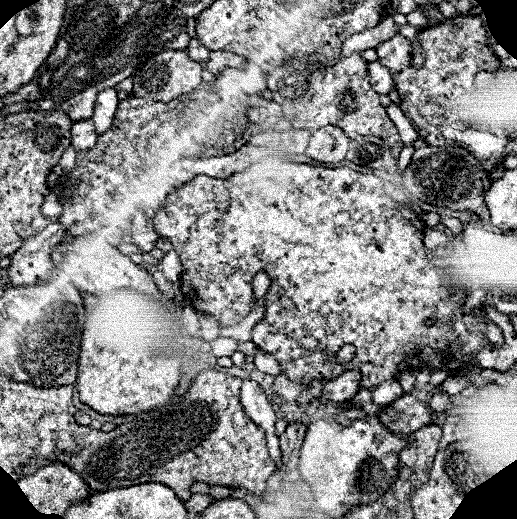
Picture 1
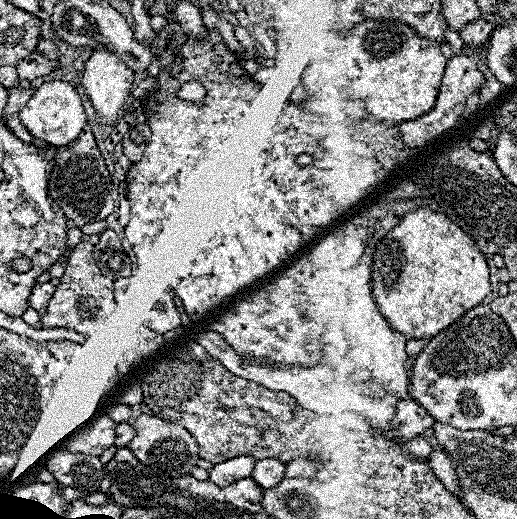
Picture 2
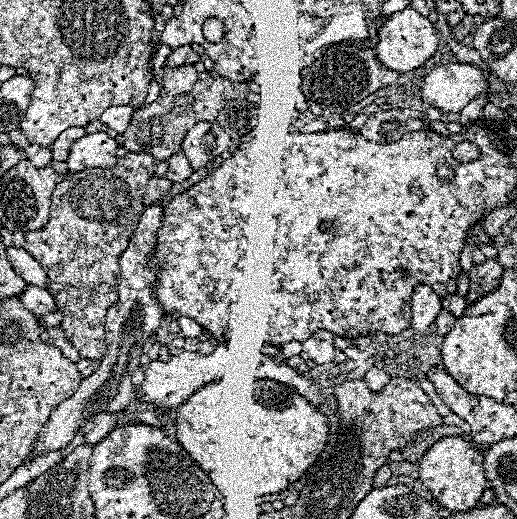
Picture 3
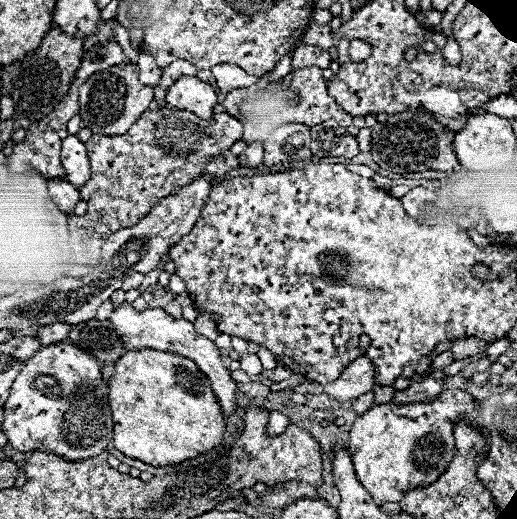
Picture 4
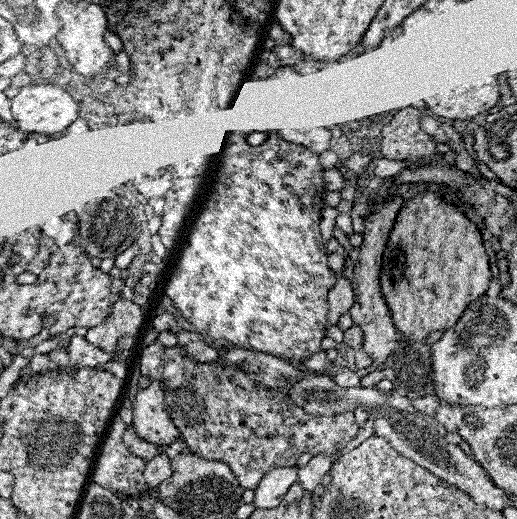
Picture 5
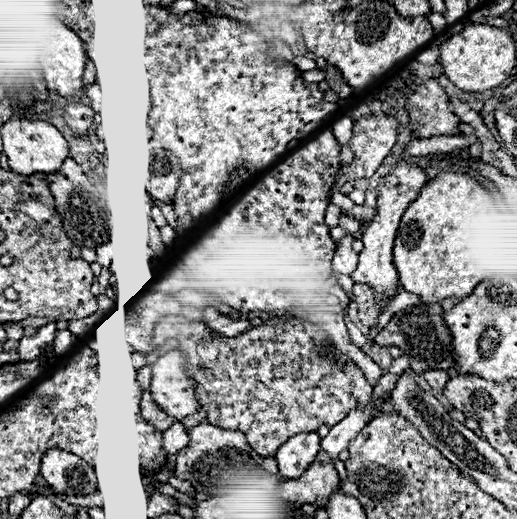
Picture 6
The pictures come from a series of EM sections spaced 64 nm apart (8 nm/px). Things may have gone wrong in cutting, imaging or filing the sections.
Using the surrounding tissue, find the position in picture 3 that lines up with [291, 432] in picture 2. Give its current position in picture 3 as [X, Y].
[80, 310]

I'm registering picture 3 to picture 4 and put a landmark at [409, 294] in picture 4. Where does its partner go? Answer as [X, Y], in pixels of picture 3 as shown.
[414, 210]

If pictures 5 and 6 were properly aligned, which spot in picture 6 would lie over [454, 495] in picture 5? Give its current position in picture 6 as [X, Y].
[465, 478]

